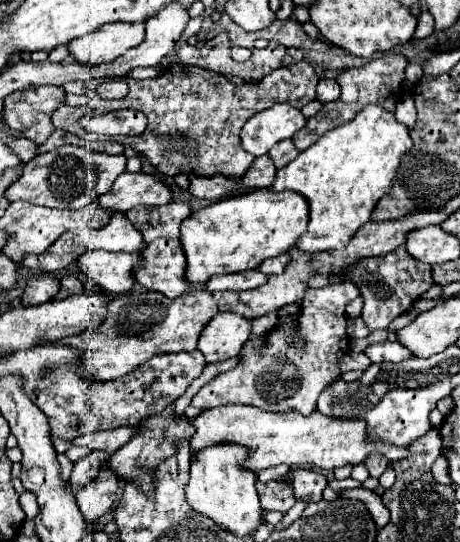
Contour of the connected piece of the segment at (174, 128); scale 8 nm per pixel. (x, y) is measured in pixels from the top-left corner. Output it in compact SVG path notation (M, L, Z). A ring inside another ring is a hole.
M306 60L294 62L290 68L280 68L256 84L242 86L234 86L226 76L200 66L172 64L150 80L126 78L130 90L120 106L130 102L128 106L146 114L148 128L132 148L144 162L152 164L160 176L242 176L254 160L252 154L242 150L238 136L248 118L274 104L290 104L298 110L304 108L308 102L316 100L318 80L314 66Z

